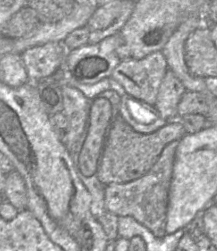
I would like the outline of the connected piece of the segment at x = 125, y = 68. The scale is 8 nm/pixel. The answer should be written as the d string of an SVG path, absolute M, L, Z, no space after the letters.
M156 51L139 60L121 61L113 69L111 77L128 95L154 106L167 69L163 53Z

